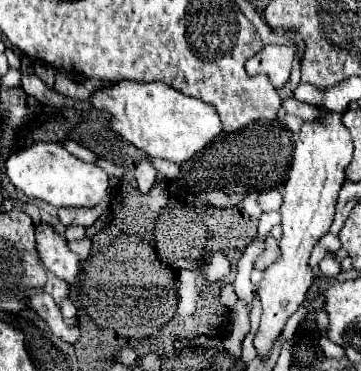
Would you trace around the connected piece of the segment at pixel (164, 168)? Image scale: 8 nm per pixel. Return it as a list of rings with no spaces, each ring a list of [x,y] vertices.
[[[146,157],[146,161],[150,161],[154,165],[154,169],[168,179],[180,177],[180,165],[176,165],[176,163],[170,163],[170,161],[164,161],[164,159],[148,159],[148,157]]]

